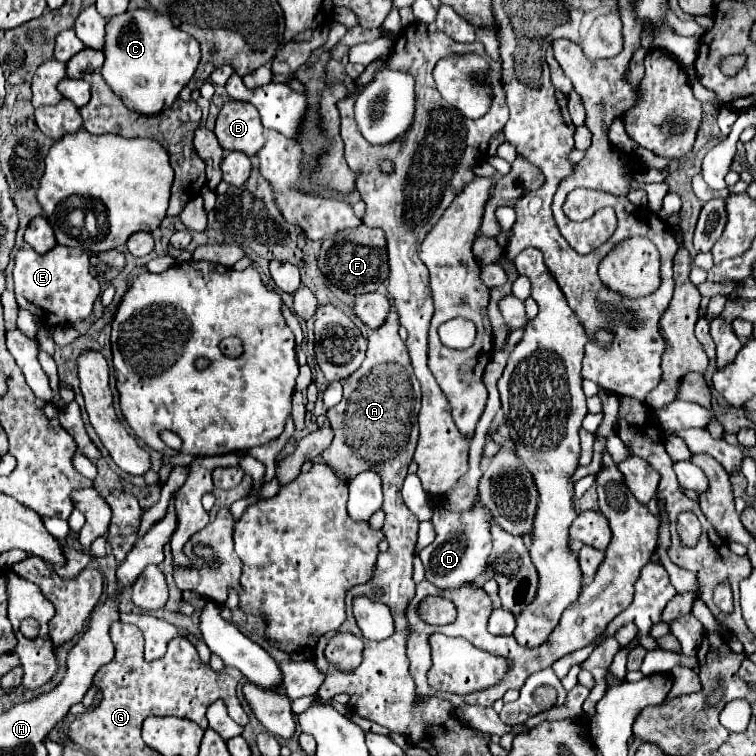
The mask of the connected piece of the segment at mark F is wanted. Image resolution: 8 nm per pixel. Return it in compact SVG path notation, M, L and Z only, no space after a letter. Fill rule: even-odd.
M360 224L358 228L350 228L338 232L332 238L326 238L318 254L318 270L332 286L352 296L378 290L380 282L388 278L388 254L384 232L380 228L368 228Z

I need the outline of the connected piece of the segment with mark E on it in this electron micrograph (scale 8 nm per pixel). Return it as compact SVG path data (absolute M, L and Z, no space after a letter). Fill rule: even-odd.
M22 246L16 256L14 256L14 270L12 270L12 278L14 278L14 294L16 294L16 302L30 310L32 314L36 314L36 308L44 310L46 316L56 324L76 324L80 320L84 320L90 312L92 312L92 304L100 294L100 284L96 282L96 278L90 276L90 260L86 256L83 248L68 248L68 246L54 246L50 252L46 254L38 254L36 250L32 250L30 246Z

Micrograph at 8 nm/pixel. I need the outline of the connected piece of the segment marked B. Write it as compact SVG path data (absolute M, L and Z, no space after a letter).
M230 100L220 108L214 134L224 150L240 150L254 156L264 146L264 128L260 114L250 102Z

